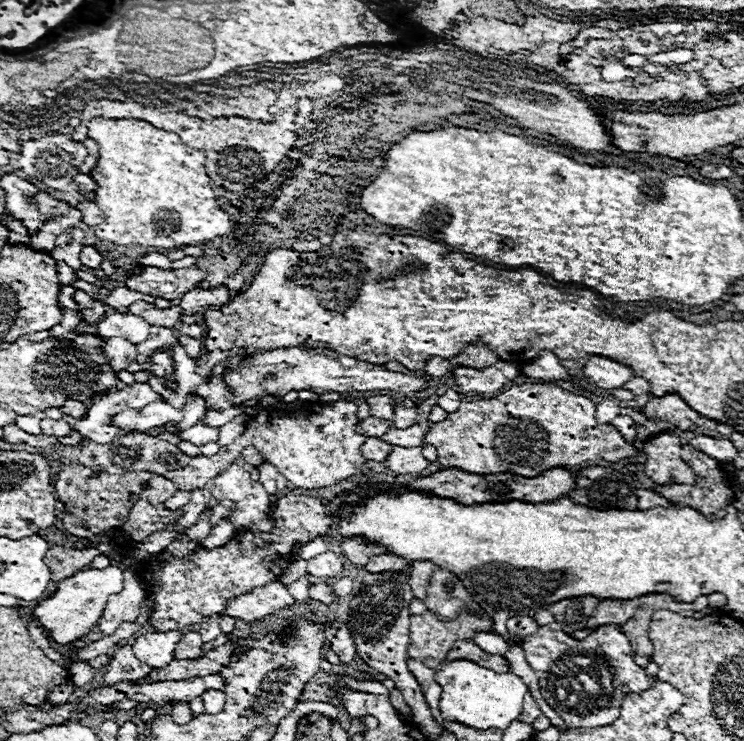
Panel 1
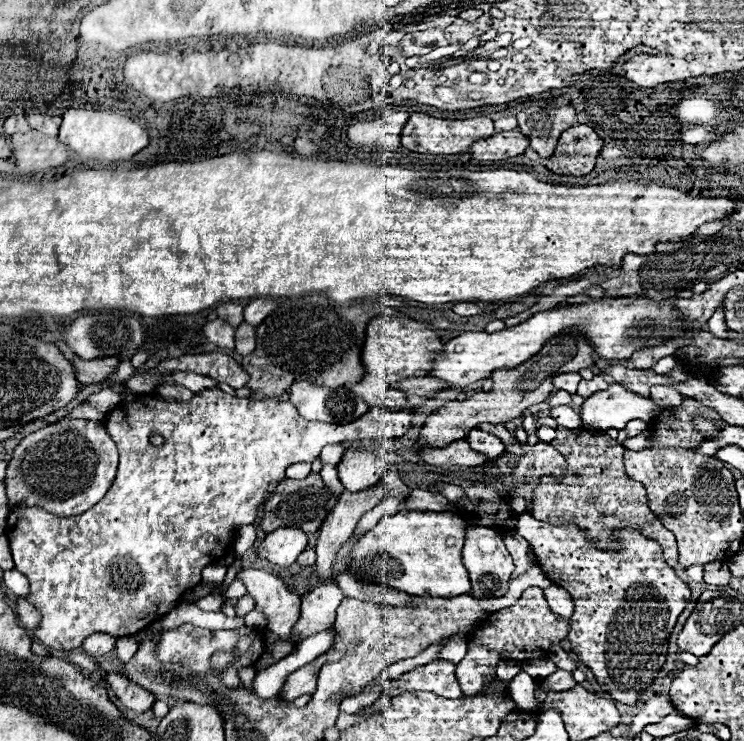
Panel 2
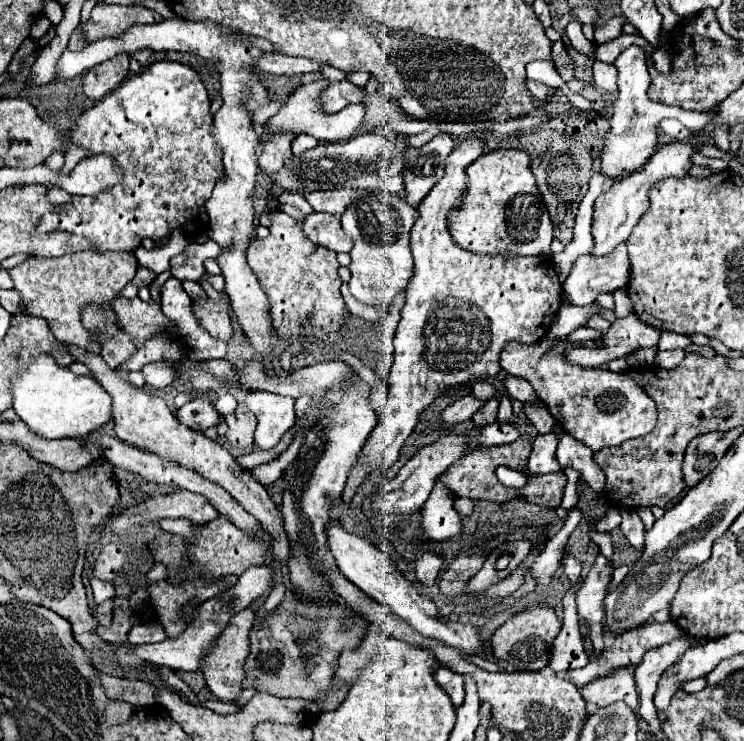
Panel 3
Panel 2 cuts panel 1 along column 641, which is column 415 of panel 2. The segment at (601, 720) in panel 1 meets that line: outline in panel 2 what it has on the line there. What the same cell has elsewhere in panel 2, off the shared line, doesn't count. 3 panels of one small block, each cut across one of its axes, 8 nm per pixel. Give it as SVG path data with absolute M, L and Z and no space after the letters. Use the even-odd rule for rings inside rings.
M438 660L430 662L426 666L416 666L410 672L404 672L396 680L384 680L382 682L382 692L388 692L392 696L398 696L402 692L420 692L420 690L430 690L434 694L446 696L446 698L464 698L460 684L456 680L456 664L448 660ZM434 664L434 666L430 666ZM440 666L440 668L438 668ZM432 668L432 670L430 670Z

